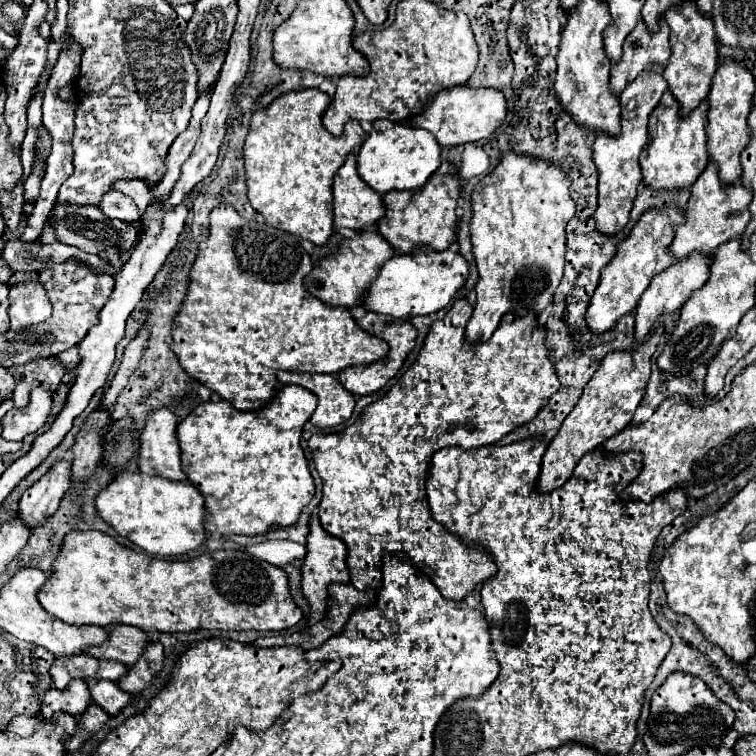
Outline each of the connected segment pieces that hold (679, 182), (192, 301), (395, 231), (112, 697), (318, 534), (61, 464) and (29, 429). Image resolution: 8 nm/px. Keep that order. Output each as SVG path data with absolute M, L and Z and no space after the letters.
M669 90L663 92L661 102L649 116L649 144L641 158L645 186L653 190L675 190L687 188L699 178L699 174L705 170L709 162L707 132L705 132L707 110L709 104L707 100L703 100L695 110L683 116L681 104L675 100L675 96Z
M229 204L213 208L209 224L209 236L199 244L189 272L187 296L173 320L171 350L191 378L217 392L237 410L255 410L275 396L277 370L335 376L347 366L369 364L387 356L387 344L359 330L347 308L329 306L305 292L303 276L313 268L313 262L297 236L269 224L243 220Z
M443 162L437 172L429 178L425 188L417 192L387 192L383 196L385 216L377 222L377 232L391 244L395 254L411 254L419 244L427 246L433 252L441 252L455 242L455 208L459 198L459 176L457 168L449 162Z
M89 678L85 682L89 686L93 702L99 704L107 714L121 712L121 708L125 708L127 702L129 702L129 698L131 698L127 692L123 692L121 688L117 688L117 684L113 680Z
M313 514L309 518L309 534L307 534L307 554L305 554L305 560L303 560L303 566L301 566L301 590L303 590L303 596L305 600L309 602L311 606L311 612L309 612L309 624L317 624L317 620L321 620L321 616L325 616L325 610L327 610L327 586L333 584L333 582L341 582L341 584L347 584L349 582L349 568L345 564L345 556L347 556L347 546L331 536L329 532L325 532L319 524L319 516Z
M59 460L55 462L49 472L37 480L29 490L23 492L19 502L19 516L25 520L27 526L43 524L45 518L57 512L61 498L71 488L71 462Z
M35 388L31 392L31 402L25 408L11 408L1 424L3 424L3 438L5 440L23 440L27 434L37 432L41 426L45 426L49 410L51 410L51 398L55 392Z

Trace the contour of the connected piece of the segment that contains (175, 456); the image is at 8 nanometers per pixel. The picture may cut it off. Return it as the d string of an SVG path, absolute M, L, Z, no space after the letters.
M157 408L147 416L145 428L141 430L139 436L139 460L137 460L139 470L143 474L161 476L169 480L187 478L179 462L179 442L175 434L177 422L179 418L167 408Z

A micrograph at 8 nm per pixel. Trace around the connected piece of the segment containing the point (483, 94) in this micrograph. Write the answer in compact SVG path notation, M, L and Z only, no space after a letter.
M455 86L451 90L439 92L421 114L415 114L411 118L411 126L431 132L441 146L457 146L487 138L505 120L505 114L507 102L503 92L497 92L493 88Z

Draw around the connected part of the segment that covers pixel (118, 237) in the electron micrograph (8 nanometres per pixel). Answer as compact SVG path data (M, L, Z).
M55 202L53 212L51 212L51 226L53 226L59 242L69 244L69 246L77 246L89 254L101 254L107 248L127 250L133 246L133 242L137 238L137 232L127 222L107 218L97 206L79 206L79 204Z

